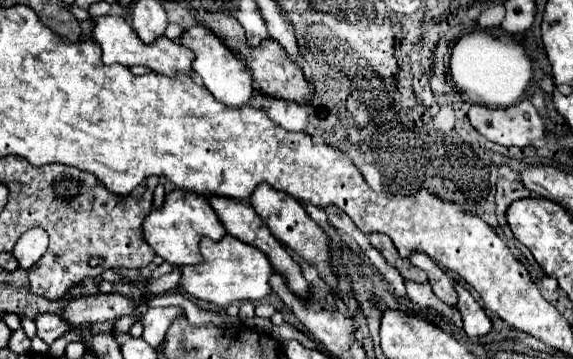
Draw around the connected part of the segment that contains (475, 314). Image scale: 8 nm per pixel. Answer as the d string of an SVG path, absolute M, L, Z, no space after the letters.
M456 285L456 293L458 293L458 305L456 307L462 313L466 335L476 337L476 335L490 333L492 321L488 319L488 315L480 307L480 303L470 295L470 291L462 285Z

